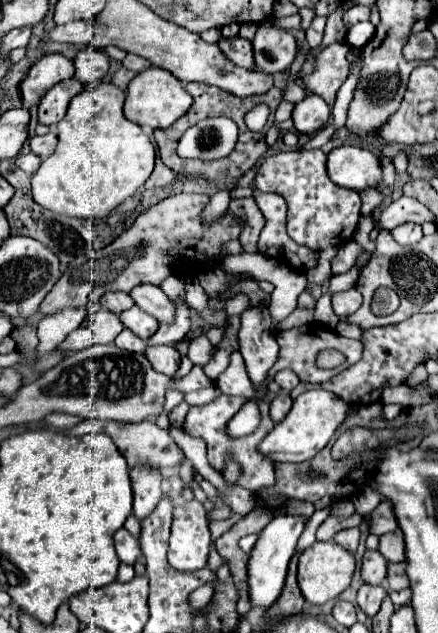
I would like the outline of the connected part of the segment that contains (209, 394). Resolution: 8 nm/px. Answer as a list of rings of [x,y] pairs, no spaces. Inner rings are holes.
[[[210,386],[210,388],[204,388],[204,390],[196,390],[196,392],[190,392],[190,394],[184,394],[184,400],[190,406],[202,406],[202,404],[212,402],[218,396],[220,396],[220,390],[216,386]]]

